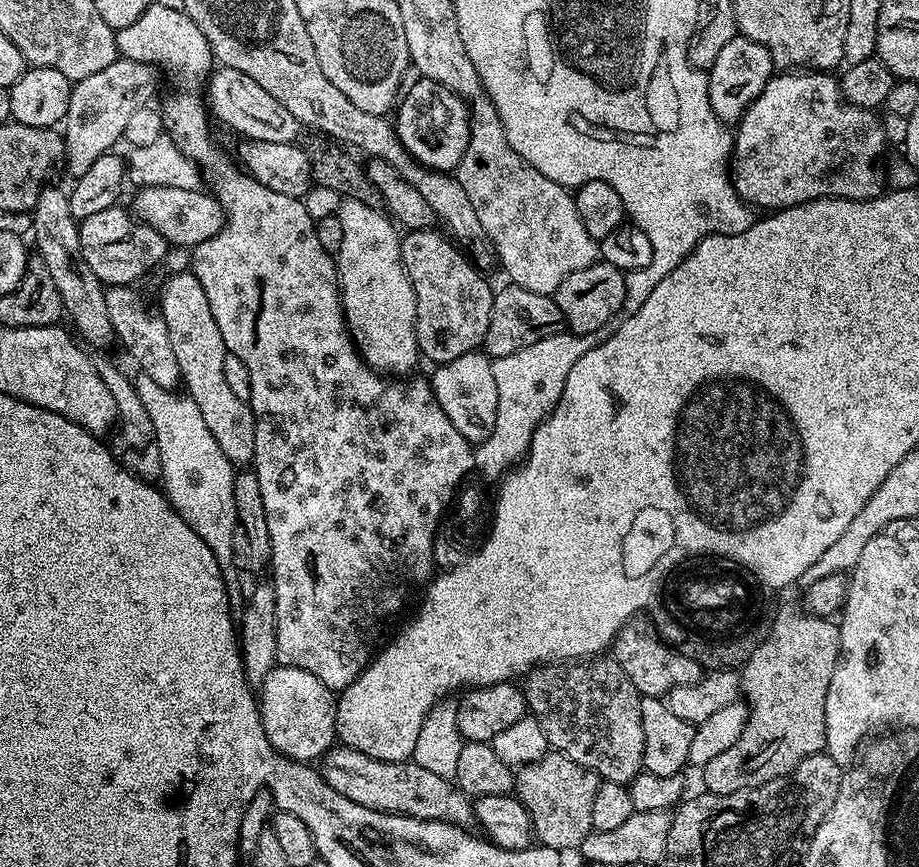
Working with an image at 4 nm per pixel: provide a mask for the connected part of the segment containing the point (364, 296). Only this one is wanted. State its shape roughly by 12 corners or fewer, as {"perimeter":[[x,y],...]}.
{"perimeter":[[341,199],[334,253],[348,333],[396,378],[421,359],[401,233]]}

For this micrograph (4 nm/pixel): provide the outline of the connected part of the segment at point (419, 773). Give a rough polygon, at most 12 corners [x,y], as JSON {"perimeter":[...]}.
{"perimeter":[[336,746],[324,780],[358,806],[473,823],[473,797],[416,763]]}

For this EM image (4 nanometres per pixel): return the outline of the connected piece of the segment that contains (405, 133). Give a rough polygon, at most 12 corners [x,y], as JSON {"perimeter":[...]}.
{"perimeter":[[416,78],[394,108],[402,146],[455,173],[470,138],[467,104]]}

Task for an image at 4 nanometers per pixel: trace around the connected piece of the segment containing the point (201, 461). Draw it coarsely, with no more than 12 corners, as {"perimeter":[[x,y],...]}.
{"perimeter":[[140,374],[162,491],[218,558],[228,605],[234,564],[234,465],[187,394]]}

